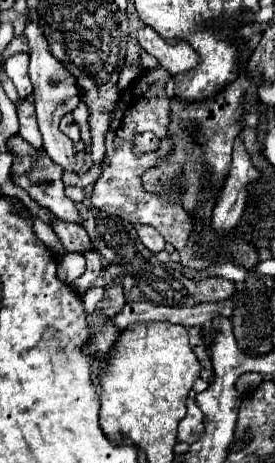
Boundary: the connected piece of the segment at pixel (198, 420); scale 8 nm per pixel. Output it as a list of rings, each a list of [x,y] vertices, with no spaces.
[[[194,396],[188,398],[188,414],[180,420],[180,426],[178,426],[178,442],[186,442],[186,444],[192,444],[198,440],[198,436],[204,432],[204,414],[202,410],[198,408],[198,404],[194,402]]]

